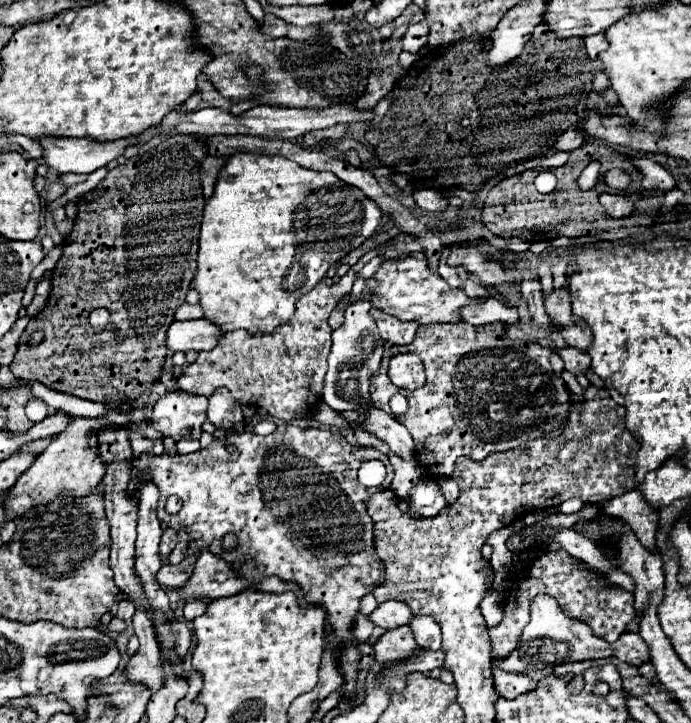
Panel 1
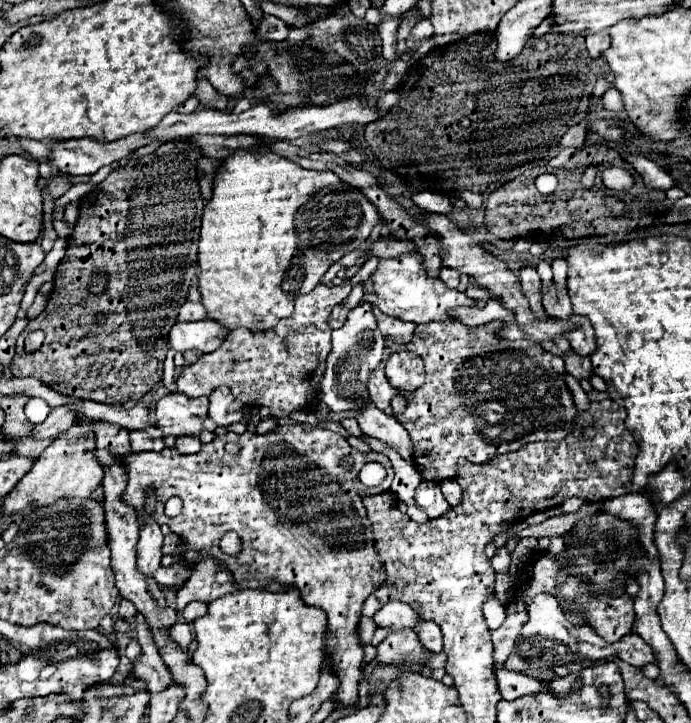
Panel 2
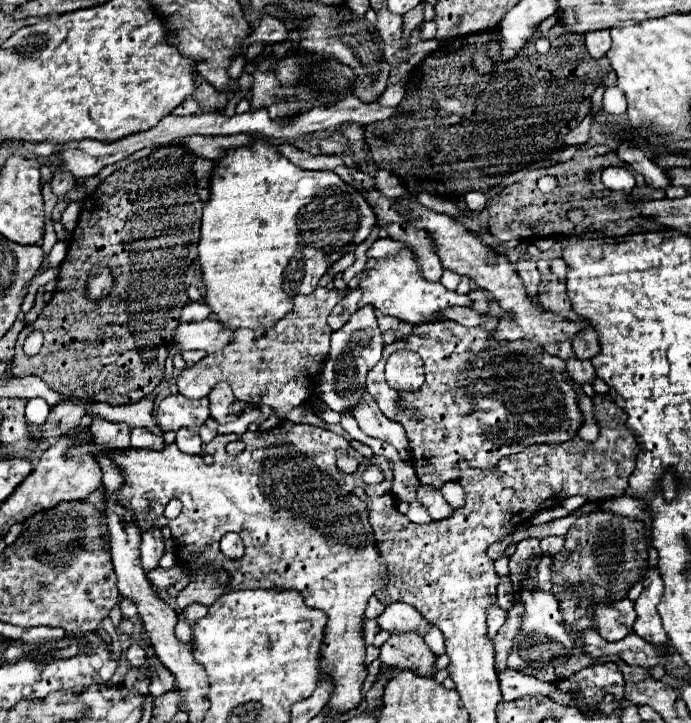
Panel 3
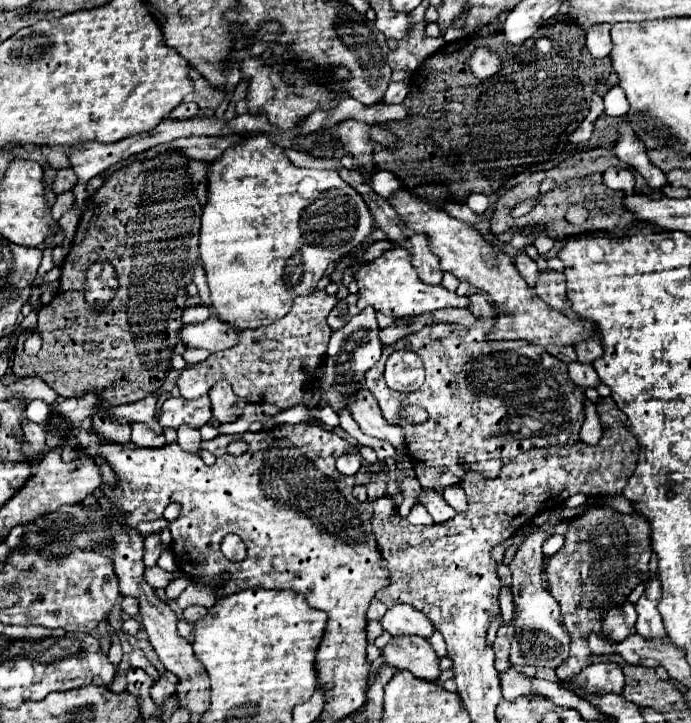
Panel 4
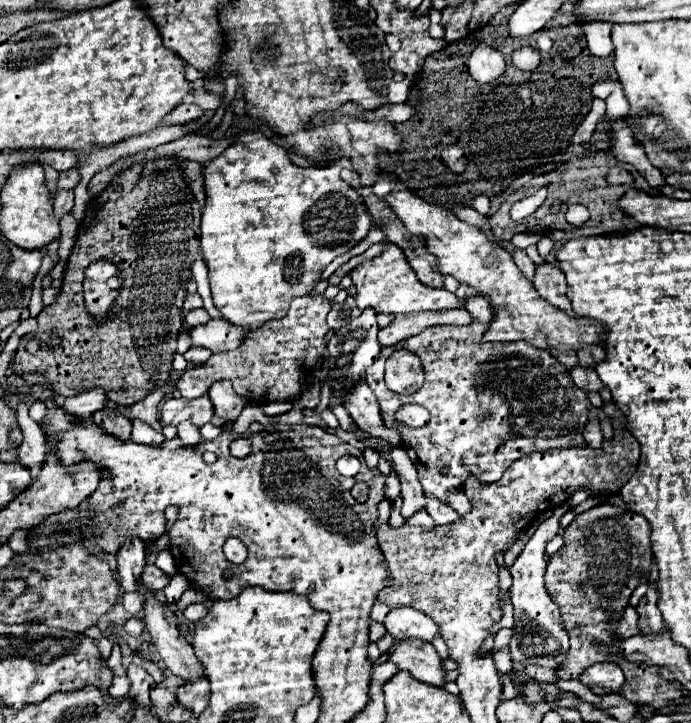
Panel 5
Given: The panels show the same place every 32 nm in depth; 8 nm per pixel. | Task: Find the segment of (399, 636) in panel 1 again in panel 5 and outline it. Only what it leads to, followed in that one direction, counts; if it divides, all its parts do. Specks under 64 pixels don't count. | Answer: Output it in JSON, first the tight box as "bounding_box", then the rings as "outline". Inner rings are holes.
{"bounding_box":[388,640,446,688],"outline":[[[394,640],[392,654],[388,660],[394,662],[400,670],[410,672],[416,680],[420,680],[424,684],[432,684],[438,688],[442,688],[446,684],[446,670],[442,668],[442,658],[436,654],[432,644],[420,644],[420,640]]]}

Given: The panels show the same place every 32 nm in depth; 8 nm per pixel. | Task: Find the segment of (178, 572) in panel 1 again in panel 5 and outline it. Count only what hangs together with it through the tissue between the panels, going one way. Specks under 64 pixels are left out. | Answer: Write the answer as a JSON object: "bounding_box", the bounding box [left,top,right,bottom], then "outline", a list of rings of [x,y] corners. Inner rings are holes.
{"bounding_box":[138,564,170,590],"outline":[[[146,564],[144,566],[144,572],[140,574],[140,580],[138,580],[142,586],[150,588],[150,590],[164,590],[166,584],[170,582],[170,578],[154,564]]]}

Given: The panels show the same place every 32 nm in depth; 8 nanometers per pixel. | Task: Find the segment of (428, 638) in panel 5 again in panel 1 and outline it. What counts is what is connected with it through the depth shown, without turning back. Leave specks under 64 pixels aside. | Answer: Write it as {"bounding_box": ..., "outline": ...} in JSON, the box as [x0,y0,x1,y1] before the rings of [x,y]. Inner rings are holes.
{"bounding_box":[370,600,414,630],"outline":[[[388,600],[384,604],[380,604],[370,620],[380,626],[380,628],[386,628],[386,630],[392,630],[392,628],[400,628],[400,626],[406,626],[410,624],[414,618],[412,610],[408,608],[406,602],[398,602],[398,600]]]}

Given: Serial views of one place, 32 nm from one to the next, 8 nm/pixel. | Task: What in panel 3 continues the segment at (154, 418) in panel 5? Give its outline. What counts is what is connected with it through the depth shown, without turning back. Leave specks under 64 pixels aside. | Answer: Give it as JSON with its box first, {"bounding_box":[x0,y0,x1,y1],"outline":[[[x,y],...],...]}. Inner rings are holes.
{"bounding_box":[88,398,154,428],"outline":[[[144,398],[128,406],[110,406],[100,402],[94,402],[88,406],[90,416],[106,416],[106,420],[124,420],[124,424],[128,424],[130,428],[134,426],[154,428],[152,412],[154,412],[154,398]]]}

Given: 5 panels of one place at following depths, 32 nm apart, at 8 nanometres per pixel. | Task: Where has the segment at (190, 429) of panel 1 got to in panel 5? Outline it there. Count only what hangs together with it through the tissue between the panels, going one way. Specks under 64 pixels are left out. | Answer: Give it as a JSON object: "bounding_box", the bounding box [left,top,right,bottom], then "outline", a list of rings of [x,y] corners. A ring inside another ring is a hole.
{"bounding_box":[160,394,214,426],"outline":[[[208,394],[188,400],[188,398],[170,398],[164,402],[160,412],[162,426],[178,426],[184,420],[194,422],[196,426],[202,426],[210,422],[214,416],[214,406]]]}

